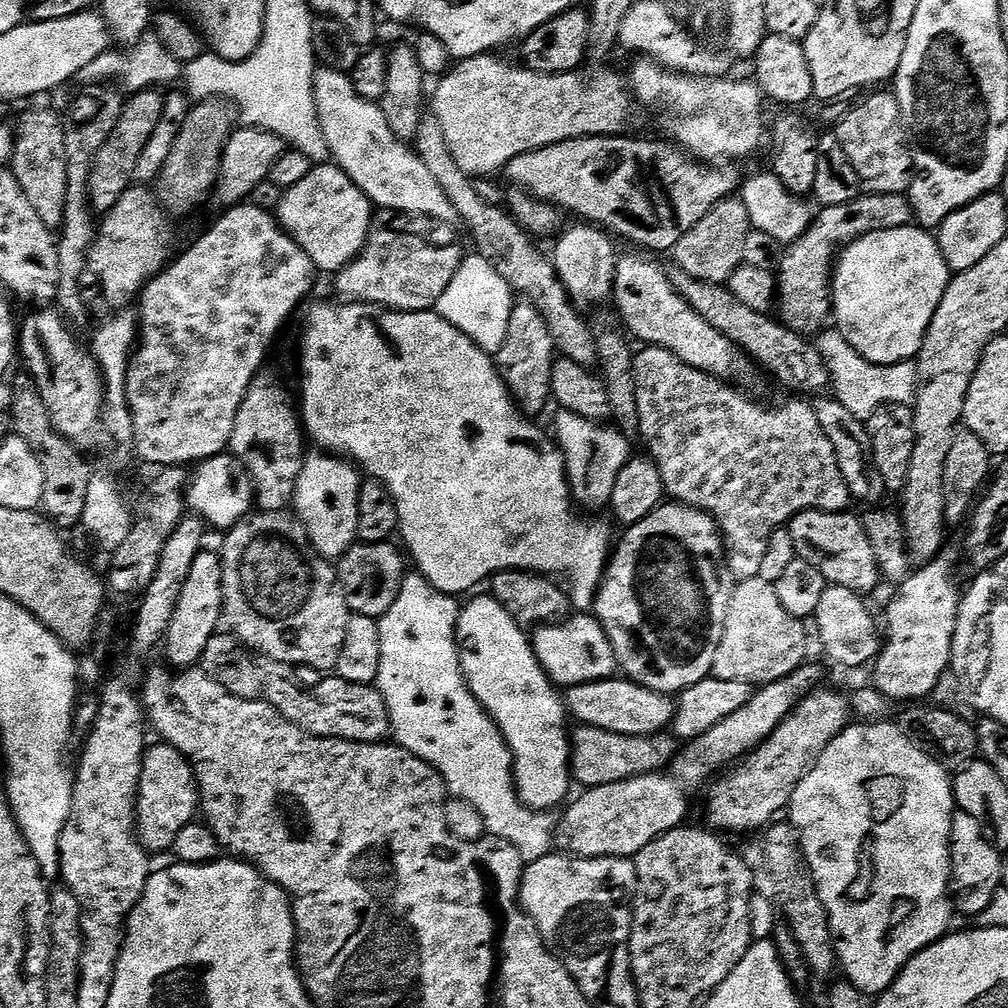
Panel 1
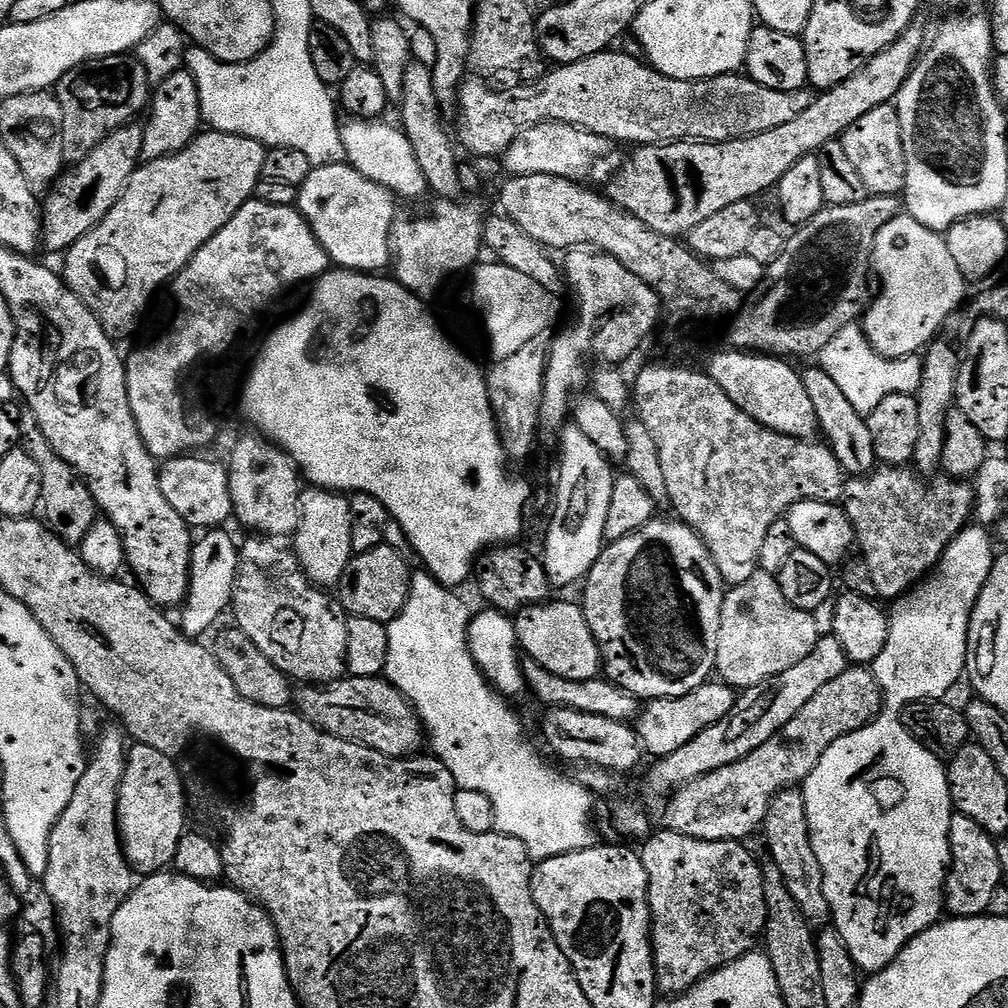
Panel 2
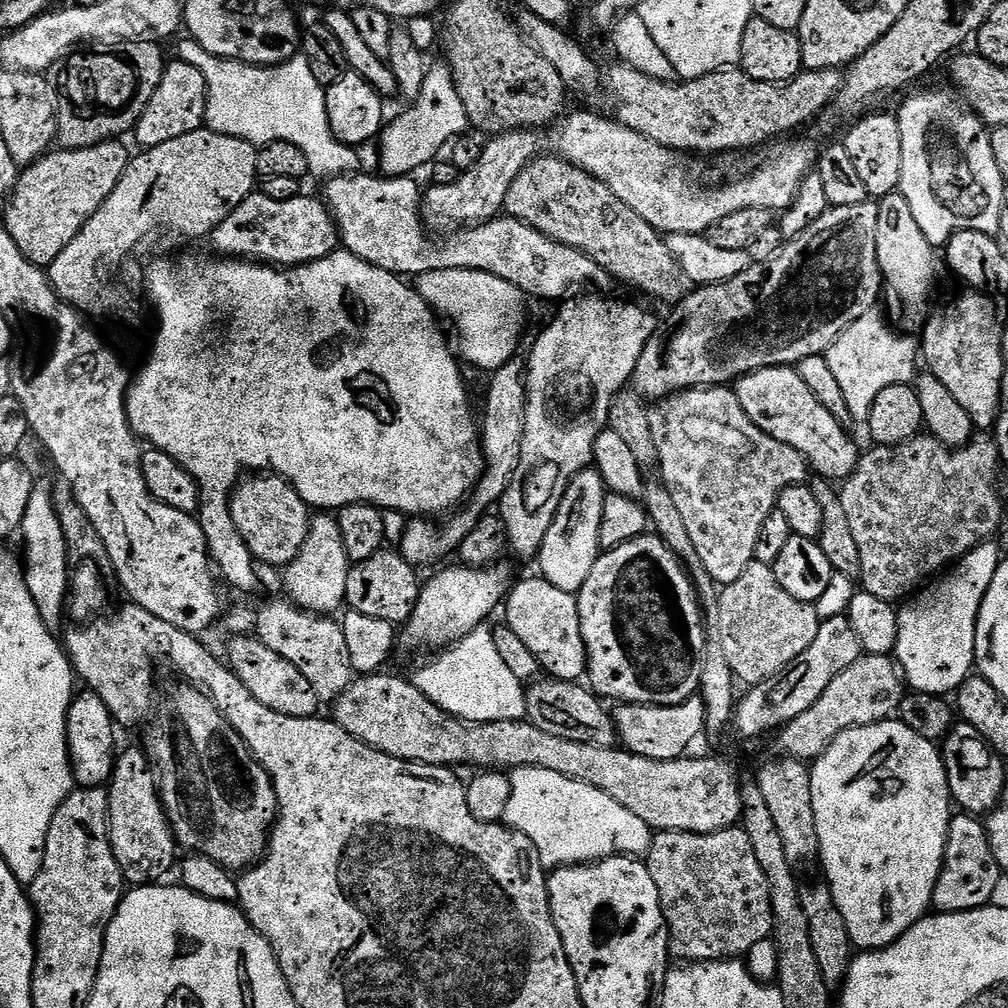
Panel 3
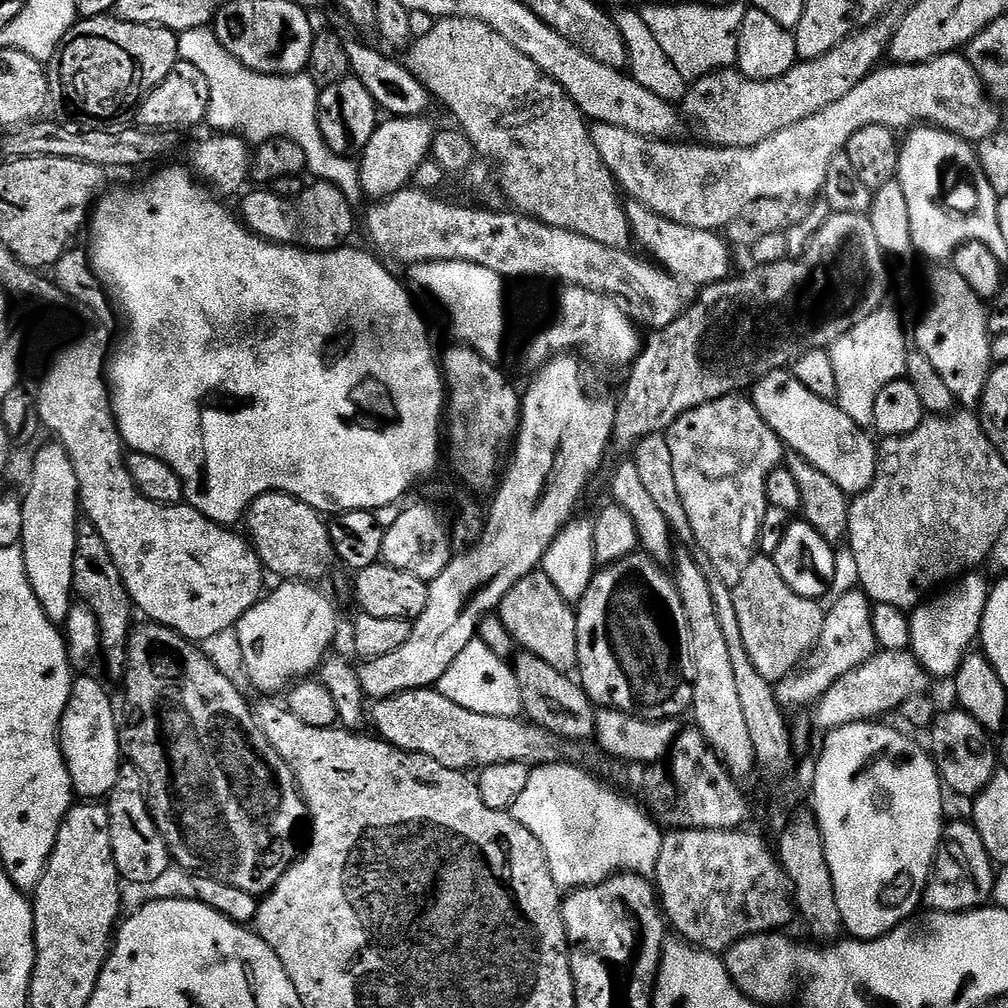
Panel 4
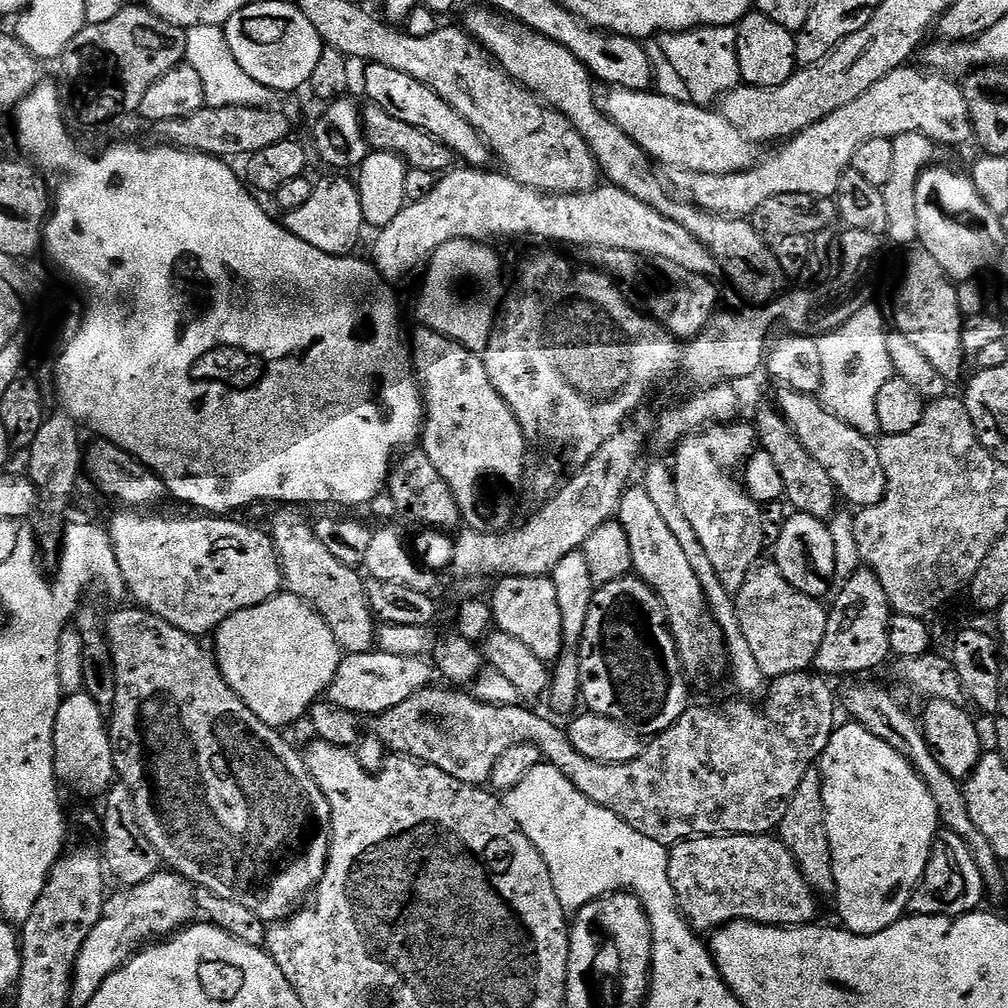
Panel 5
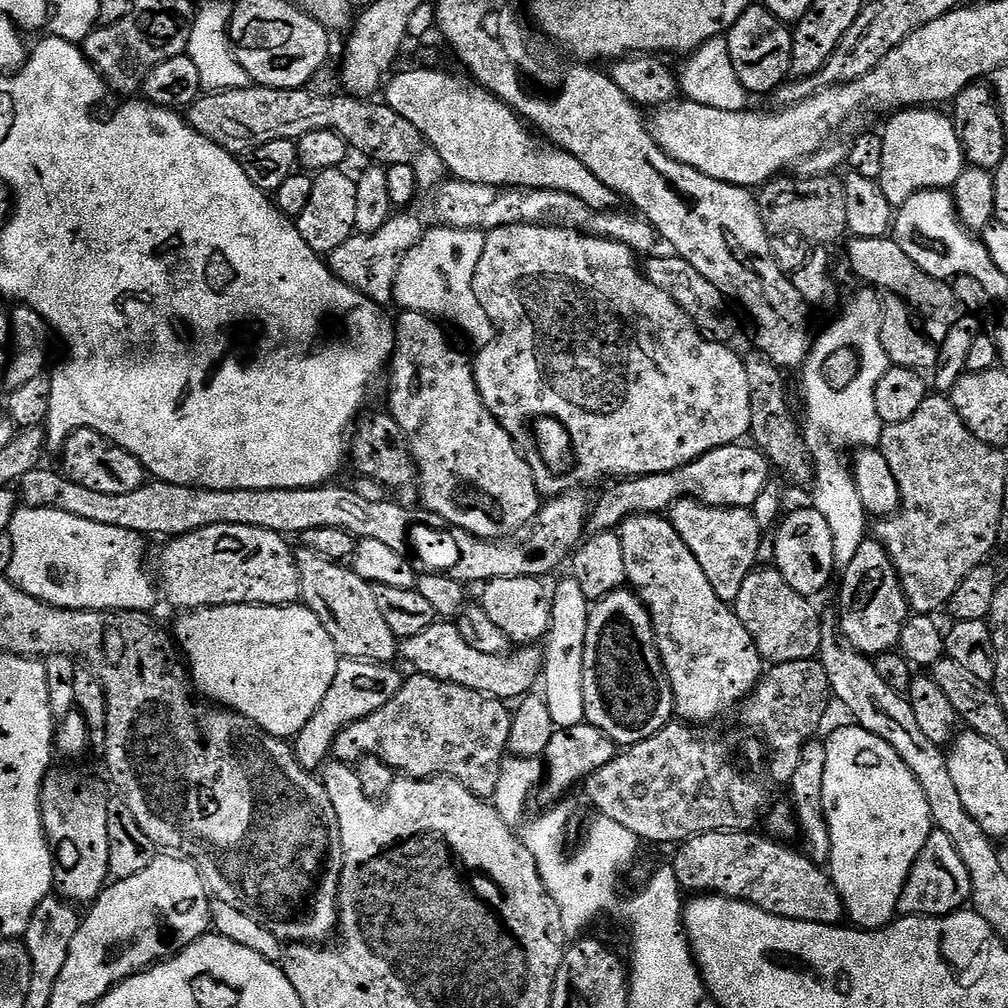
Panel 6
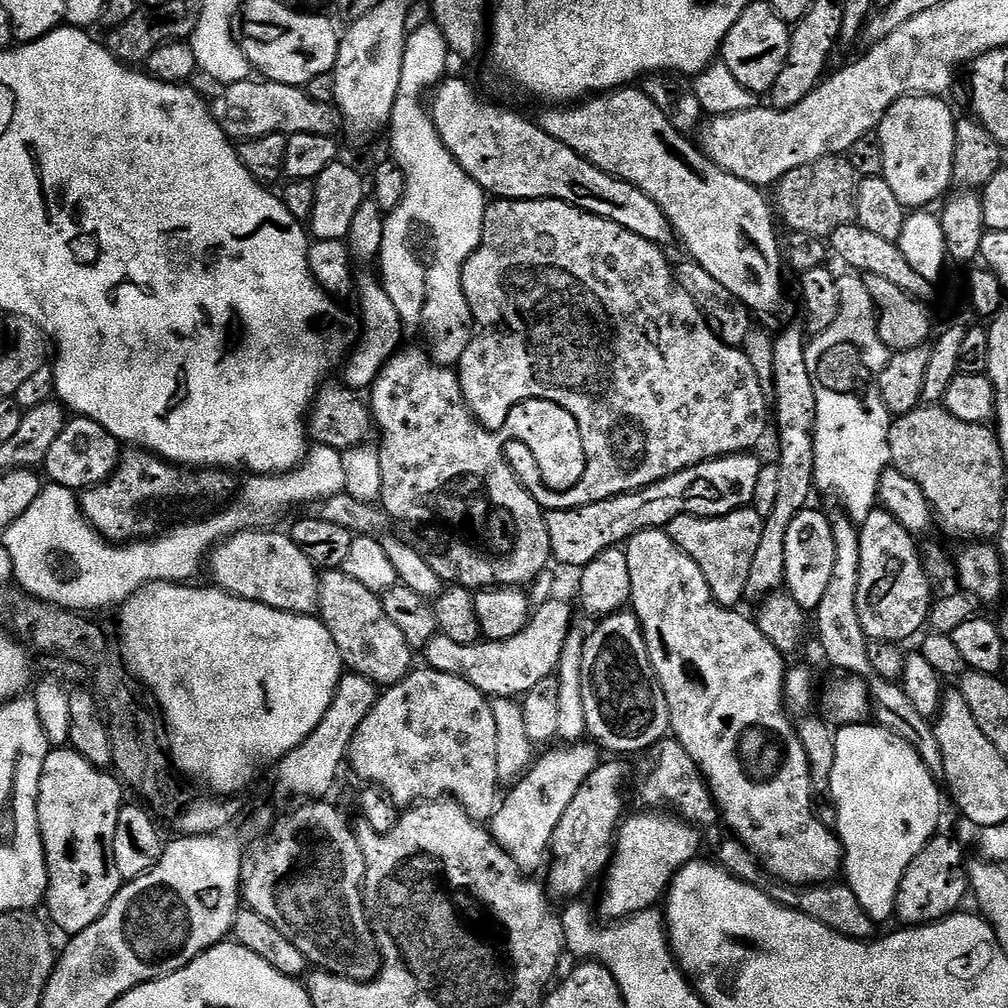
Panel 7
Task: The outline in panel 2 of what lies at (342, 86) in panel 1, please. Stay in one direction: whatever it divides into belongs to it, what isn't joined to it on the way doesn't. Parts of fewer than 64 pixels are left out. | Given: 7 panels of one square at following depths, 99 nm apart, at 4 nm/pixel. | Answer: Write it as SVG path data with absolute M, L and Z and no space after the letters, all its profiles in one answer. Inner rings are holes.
M350 118L341 125L340 137L347 163L364 177L390 189L397 197L416 198L425 195L428 183L422 176L417 158L414 157L413 146L399 127L392 127L384 122L377 119Z

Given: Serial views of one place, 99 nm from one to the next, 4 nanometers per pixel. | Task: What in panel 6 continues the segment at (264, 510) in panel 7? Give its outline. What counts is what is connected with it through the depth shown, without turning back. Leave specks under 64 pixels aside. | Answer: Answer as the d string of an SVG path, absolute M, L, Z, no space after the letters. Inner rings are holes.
M17 507L7 533L12 540L12 561L6 573L9 580L34 598L59 608L90 610L91 612L153 611L158 596L158 584L148 577L144 565L145 537L117 526L102 525L52 508Z

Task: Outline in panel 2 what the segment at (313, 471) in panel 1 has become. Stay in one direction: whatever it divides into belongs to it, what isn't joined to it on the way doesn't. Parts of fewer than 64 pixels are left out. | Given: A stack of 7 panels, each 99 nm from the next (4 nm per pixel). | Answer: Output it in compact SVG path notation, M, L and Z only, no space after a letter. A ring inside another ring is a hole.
M309 487L300 497L300 510L300 528L294 534L296 556L313 584L325 590L335 589L354 555L350 546L349 497L327 488Z

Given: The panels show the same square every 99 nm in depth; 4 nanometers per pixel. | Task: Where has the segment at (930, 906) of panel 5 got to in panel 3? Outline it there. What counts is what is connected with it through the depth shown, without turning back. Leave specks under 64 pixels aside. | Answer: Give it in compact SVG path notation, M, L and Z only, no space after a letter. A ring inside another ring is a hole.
M971 814L953 815L948 823L948 841L944 851L944 865L934 886L932 908L937 913L969 912L991 905L994 886L1002 879L994 850L990 850L987 827Z

